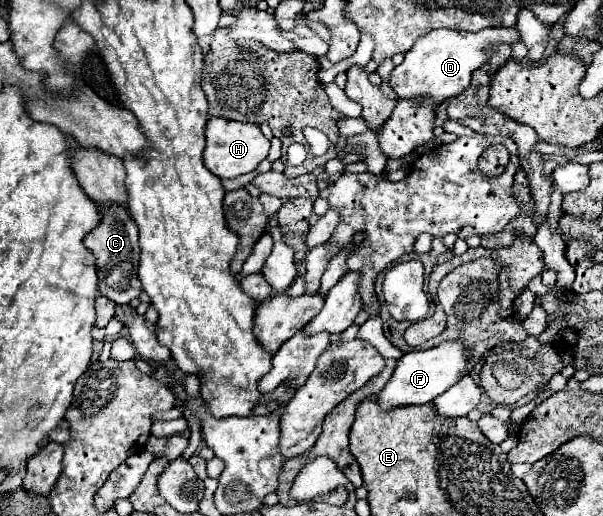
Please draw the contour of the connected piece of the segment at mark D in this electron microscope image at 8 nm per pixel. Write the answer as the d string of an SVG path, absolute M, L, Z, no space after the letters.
M489 28L477 34L471 32L455 32L455 30L433 30L427 36L419 38L415 46L405 54L403 64L395 66L389 78L389 86L397 94L399 100L421 100L433 102L439 106L441 102L459 96L469 88L471 72L481 68L489 56L485 48L493 42L513 44L519 38L515 28Z

